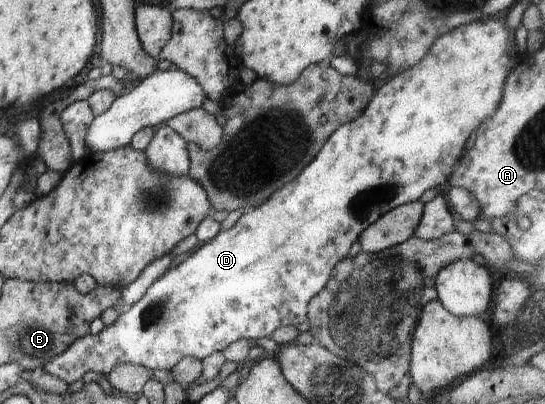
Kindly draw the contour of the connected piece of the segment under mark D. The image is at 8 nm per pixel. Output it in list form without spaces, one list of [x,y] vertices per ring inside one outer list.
[[[494,18],[486,19],[485,21],[475,21],[438,36],[428,50],[428,53],[419,63],[399,74],[385,76],[377,84],[376,93],[364,108],[361,116],[350,123],[337,127],[333,131],[333,134],[325,141],[318,155],[297,175],[297,178],[294,178],[290,183],[276,190],[269,197],[269,200],[256,206],[253,212],[243,214],[231,229],[220,230],[213,240],[205,243],[199,250],[195,250],[189,258],[179,265],[171,267],[163,276],[160,276],[149,286],[147,292],[135,304],[132,304],[129,310],[119,315],[119,318],[113,324],[105,327],[96,335],[85,335],[77,339],[65,352],[49,360],[43,368],[35,370],[24,369],[21,373],[21,379],[32,382],[37,377],[42,376],[44,372],[47,372],[47,374],[53,374],[53,376],[61,378],[65,384],[69,385],[77,382],[77,380],[81,380],[81,376],[90,370],[108,376],[112,369],[121,363],[136,364],[148,368],[153,372],[155,370],[166,370],[169,372],[182,358],[193,357],[203,360],[210,354],[221,353],[224,348],[227,348],[238,340],[268,340],[278,327],[296,327],[298,324],[305,322],[308,319],[309,301],[327,284],[333,267],[349,254],[351,244],[360,238],[361,233],[368,226],[371,226],[386,212],[397,208],[399,205],[419,201],[419,198],[423,196],[423,192],[427,192],[431,188],[439,188],[440,184],[443,184],[445,181],[447,182],[448,177],[454,171],[456,163],[463,155],[465,142],[469,140],[469,136],[473,134],[473,130],[485,118],[489,118],[489,116],[493,116],[493,112],[497,112],[497,102],[501,102],[501,92],[503,92],[505,78],[511,74],[513,66],[516,66],[518,62],[517,56],[513,54],[513,38],[515,38],[515,32],[513,32],[513,35],[512,32],[509,32],[506,22]]]

